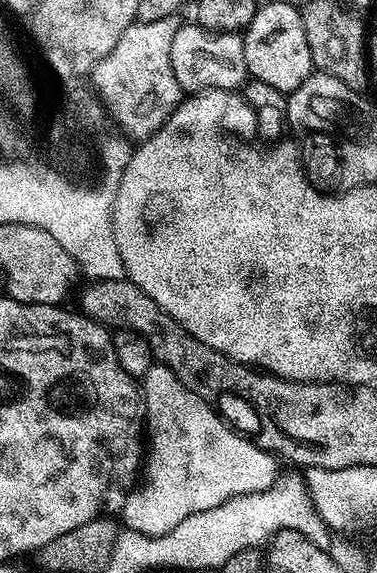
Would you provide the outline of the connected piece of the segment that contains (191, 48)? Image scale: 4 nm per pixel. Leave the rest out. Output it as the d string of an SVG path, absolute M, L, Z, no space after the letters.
M183 24L171 42L171 68L182 91L190 95L203 90L240 91L247 81L245 39L240 33L214 34L196 24Z

